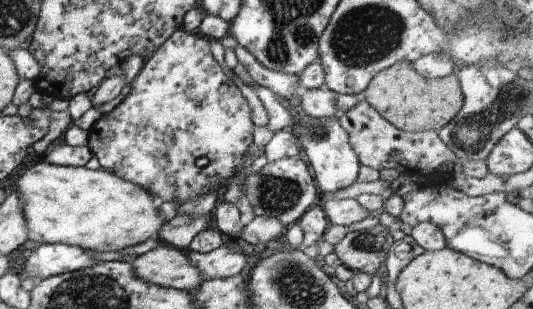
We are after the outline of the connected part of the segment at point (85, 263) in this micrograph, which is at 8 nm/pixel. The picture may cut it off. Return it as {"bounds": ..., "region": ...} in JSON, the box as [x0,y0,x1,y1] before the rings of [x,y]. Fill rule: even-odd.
{"bounds":[22,243,97,280],"region":[[[42,243],[32,254],[28,254],[26,261],[22,277],[36,276],[40,280],[97,264],[94,251],[62,243]]]}

